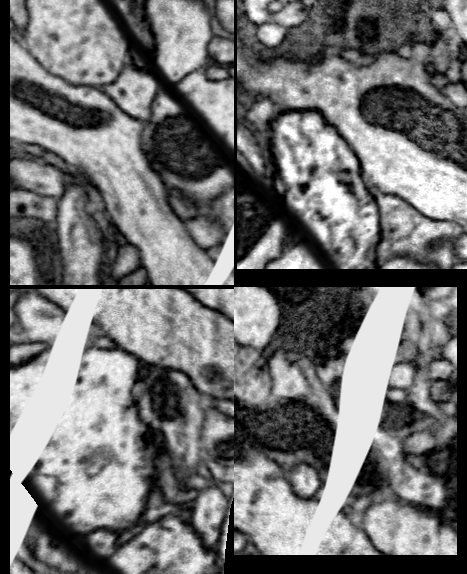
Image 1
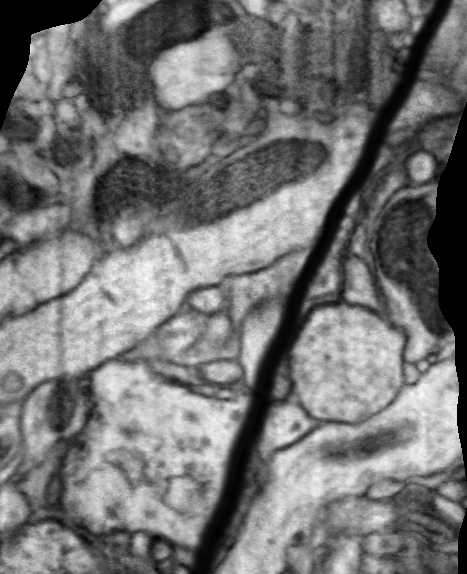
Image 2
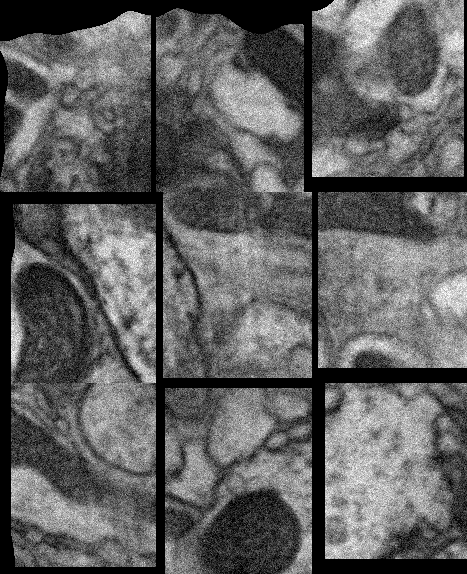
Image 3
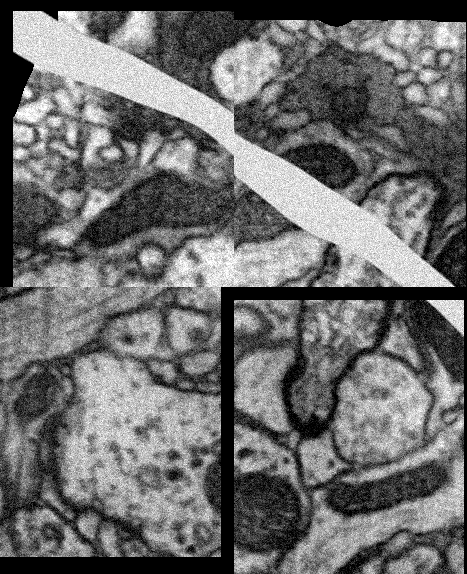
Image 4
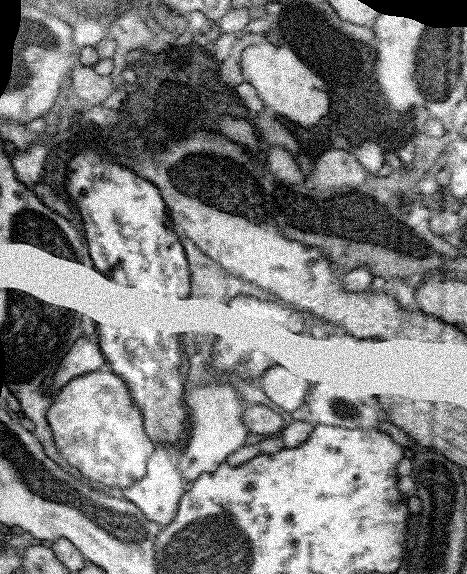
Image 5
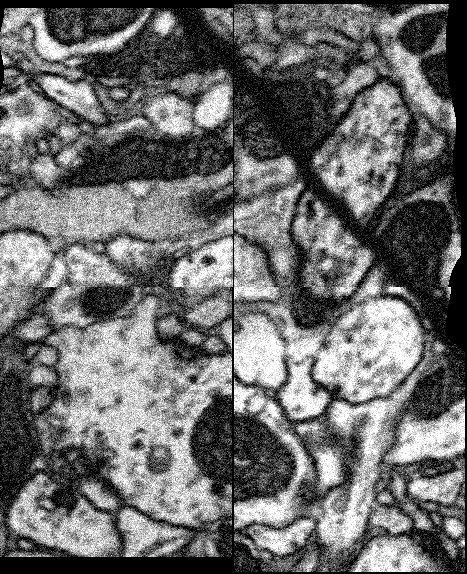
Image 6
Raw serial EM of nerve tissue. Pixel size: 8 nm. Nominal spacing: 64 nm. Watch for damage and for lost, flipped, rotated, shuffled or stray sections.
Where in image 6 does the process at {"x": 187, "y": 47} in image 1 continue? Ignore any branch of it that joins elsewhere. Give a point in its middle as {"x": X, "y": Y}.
{"x": 254, "y": 350}

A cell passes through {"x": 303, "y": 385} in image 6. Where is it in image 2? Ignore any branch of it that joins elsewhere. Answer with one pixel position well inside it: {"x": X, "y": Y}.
{"x": 281, "y": 426}

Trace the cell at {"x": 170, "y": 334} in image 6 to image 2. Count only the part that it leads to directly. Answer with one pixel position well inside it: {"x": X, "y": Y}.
{"x": 168, "y": 371}

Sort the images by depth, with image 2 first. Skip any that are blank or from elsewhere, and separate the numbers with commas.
2, 1, 4, 5, 3, 6

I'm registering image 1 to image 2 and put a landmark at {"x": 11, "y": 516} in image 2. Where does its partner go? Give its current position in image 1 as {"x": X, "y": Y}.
{"x": 208, "y": 512}

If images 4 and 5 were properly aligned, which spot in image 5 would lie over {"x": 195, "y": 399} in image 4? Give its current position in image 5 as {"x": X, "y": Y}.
{"x": 268, "y": 460}

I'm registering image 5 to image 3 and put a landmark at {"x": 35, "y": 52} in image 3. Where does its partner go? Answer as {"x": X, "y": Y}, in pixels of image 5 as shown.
{"x": 63, "y": 13}

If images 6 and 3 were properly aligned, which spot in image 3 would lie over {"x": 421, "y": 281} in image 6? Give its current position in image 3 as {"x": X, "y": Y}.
{"x": 39, "y": 341}

